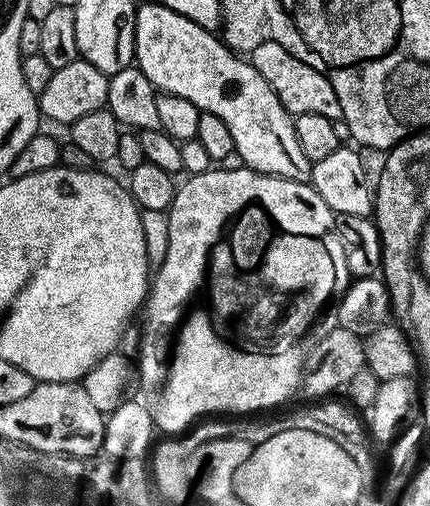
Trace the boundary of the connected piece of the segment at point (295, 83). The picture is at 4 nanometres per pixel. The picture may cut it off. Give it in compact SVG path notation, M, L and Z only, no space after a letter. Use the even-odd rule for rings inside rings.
M260 43L260 47L249 50L248 60L256 71L260 71L260 79L272 87L276 99L291 115L324 115L324 119L338 123L342 121L340 99L336 99L336 91L332 83L316 67L308 67L308 63L300 63L292 51L280 47L280 43Z

